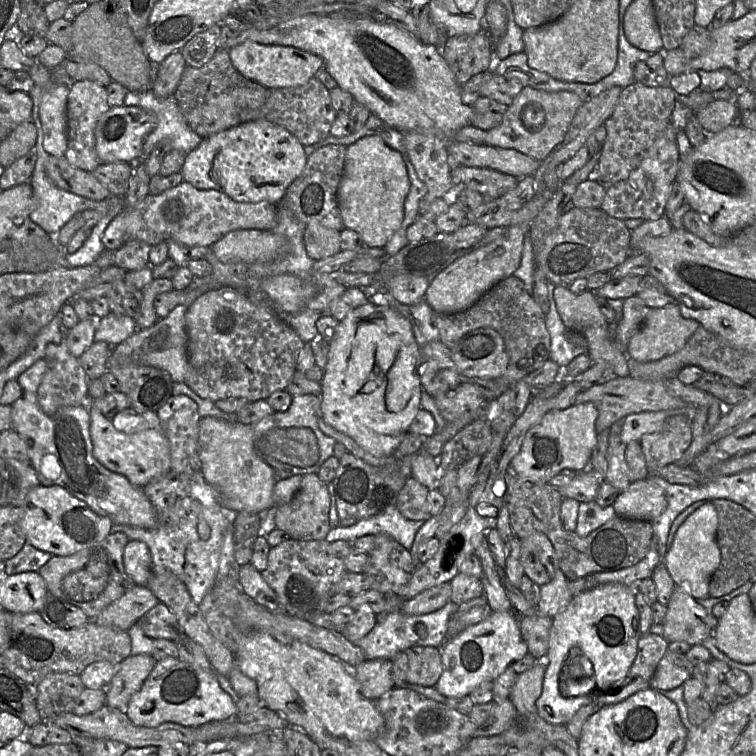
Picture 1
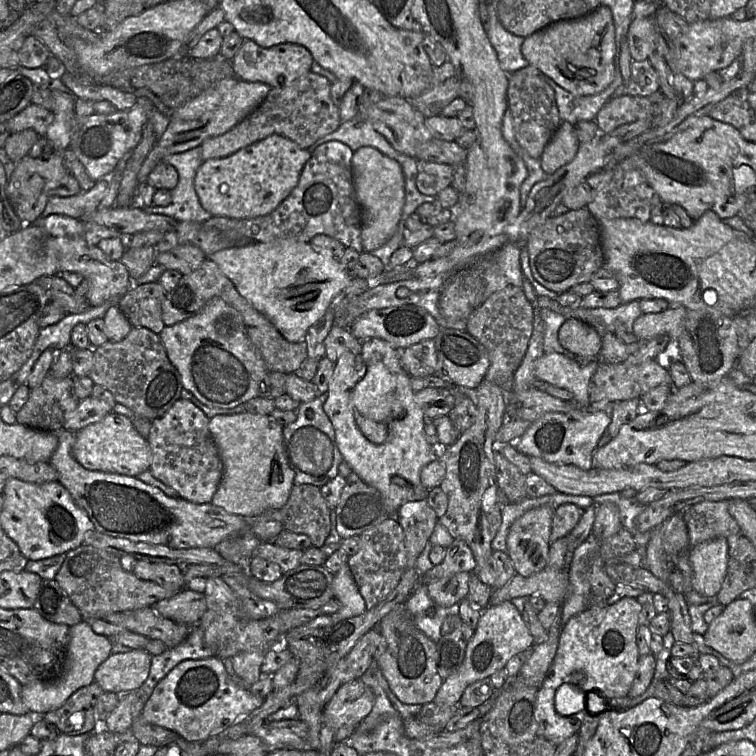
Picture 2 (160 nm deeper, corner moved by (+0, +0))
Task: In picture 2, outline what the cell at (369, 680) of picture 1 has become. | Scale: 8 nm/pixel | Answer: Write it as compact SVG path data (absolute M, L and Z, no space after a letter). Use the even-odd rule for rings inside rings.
M361 679L341 685L324 708L324 719L333 730L335 741L344 742L355 732L374 705L375 696Z

